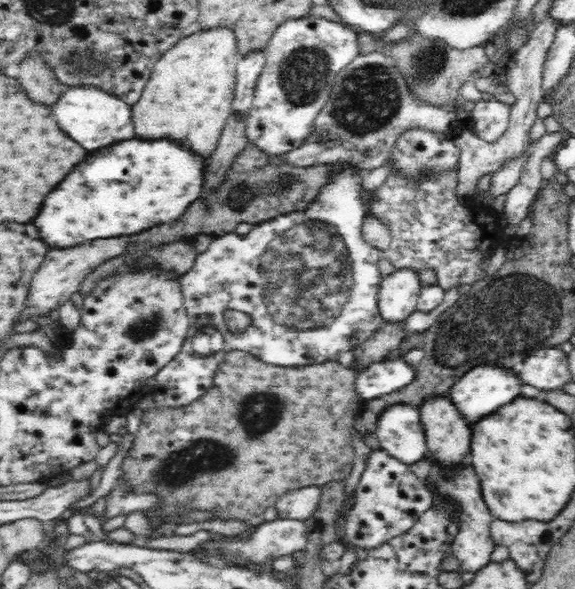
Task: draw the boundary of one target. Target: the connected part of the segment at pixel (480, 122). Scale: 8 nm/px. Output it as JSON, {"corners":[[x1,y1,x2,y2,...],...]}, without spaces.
{"corners":[[478,100,471,110,472,130,483,142,497,141,507,129,510,116,510,105,496,100]]}

